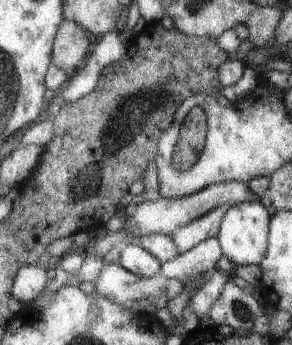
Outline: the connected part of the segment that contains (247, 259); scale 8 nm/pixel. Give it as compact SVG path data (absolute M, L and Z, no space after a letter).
M246 201L231 205L223 214L216 235L222 254L234 265L258 264L266 252L269 214L259 201Z

